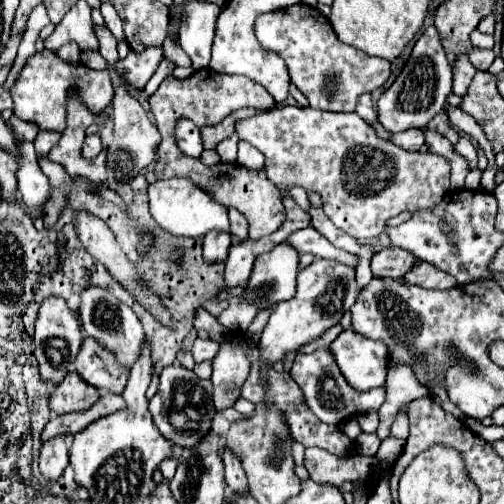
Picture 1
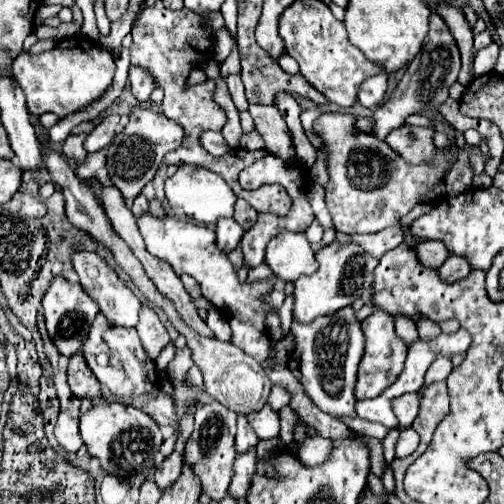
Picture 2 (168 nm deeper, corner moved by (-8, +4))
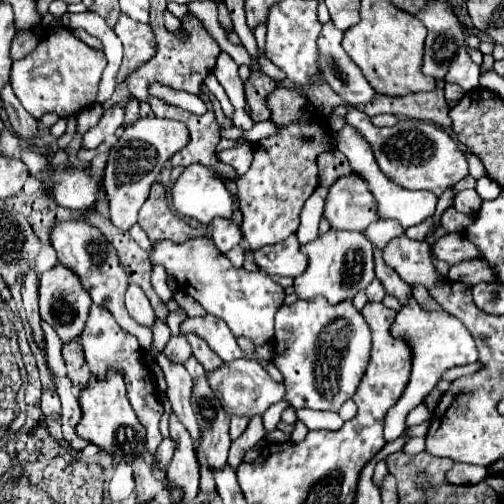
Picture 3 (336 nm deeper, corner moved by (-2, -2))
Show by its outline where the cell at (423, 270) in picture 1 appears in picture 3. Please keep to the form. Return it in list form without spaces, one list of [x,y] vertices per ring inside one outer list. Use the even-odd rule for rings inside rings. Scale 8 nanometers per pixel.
[[[482,259],[462,261],[458,265],[452,265],[448,279],[450,281],[466,281],[466,285],[476,285],[476,283],[482,283],[482,281],[486,281],[486,283],[498,281],[494,271],[490,271],[490,265],[482,263]]]

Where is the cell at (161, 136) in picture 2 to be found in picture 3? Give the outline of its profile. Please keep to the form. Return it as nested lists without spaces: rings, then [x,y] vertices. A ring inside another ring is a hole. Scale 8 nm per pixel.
[[[144,117],[138,119],[134,125],[124,129],[124,135],[118,141],[118,147],[110,151],[110,159],[104,171],[104,187],[110,201],[110,219],[112,223],[128,231],[138,221],[138,211],[148,199],[150,185],[158,179],[164,163],[188,143],[188,131],[184,123],[158,119],[158,117]]]

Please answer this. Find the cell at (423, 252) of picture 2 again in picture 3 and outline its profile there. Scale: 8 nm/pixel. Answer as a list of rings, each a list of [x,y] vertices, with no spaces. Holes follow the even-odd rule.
[[[448,233],[434,245],[434,255],[450,265],[456,265],[460,261],[476,259],[478,249],[460,233]]]

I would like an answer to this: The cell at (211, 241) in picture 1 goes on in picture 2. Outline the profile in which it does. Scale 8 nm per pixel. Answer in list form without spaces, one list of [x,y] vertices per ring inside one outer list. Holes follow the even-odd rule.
[[[220,219],[216,227],[216,245],[224,251],[230,253],[232,249],[238,247],[244,231],[234,219]]]

